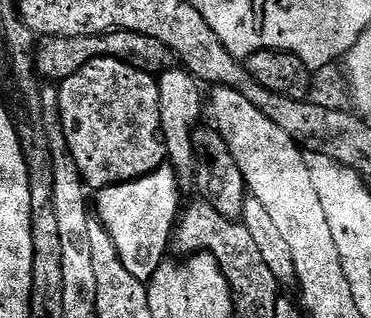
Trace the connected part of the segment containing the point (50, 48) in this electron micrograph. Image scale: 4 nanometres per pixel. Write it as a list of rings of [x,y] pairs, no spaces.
[[[108,30],[106,34],[67,36],[66,38],[42,37],[35,50],[35,70],[42,79],[53,84],[60,84],[65,79],[75,76],[79,68],[91,64],[91,60],[96,58],[114,58],[131,68],[148,70],[154,76],[174,69],[175,66],[174,52],[171,48],[167,48],[167,44],[151,36],[143,36],[139,32]]]

